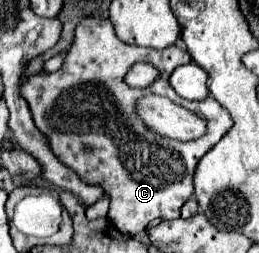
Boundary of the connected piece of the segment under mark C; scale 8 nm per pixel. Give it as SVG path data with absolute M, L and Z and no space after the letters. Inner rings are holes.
M87 17L87 19L81 19L81 23L77 25L75 41L73 41L71 49L67 51L63 67L57 73L49 73L49 75L45 75L45 73L27 75L27 79L21 87L21 95L27 99L27 103L31 107L33 121L39 127L39 131L49 137L49 145L51 145L53 153L67 167L77 171L77 175L81 179L85 179L87 183L101 183L105 187L105 191L109 191L109 195L113 197L111 209L109 209L109 221L113 223L113 227L117 227L125 235L131 235L131 237L139 235L155 219L161 219L161 221L177 219L181 205L193 195L193 171L195 171L199 159L215 143L219 143L219 139L233 127L231 115L211 97L205 101L189 101L189 99L183 99L181 95L177 95L175 89L169 85L169 75L173 73L173 69L179 65L187 65L187 63L191 63L191 55L181 47L173 45L167 49L145 49L145 47L125 45L117 39L117 35L113 31L113 23L109 19ZM137 61L147 61L161 71L159 81L155 81L151 85L151 89L149 87L131 89L123 81L125 73ZM145 95L169 97L177 105L199 115L207 123L207 133L195 141L175 141L175 139L165 139L153 131L147 131L147 127L141 123L141 119L135 113L137 99L141 99Z

